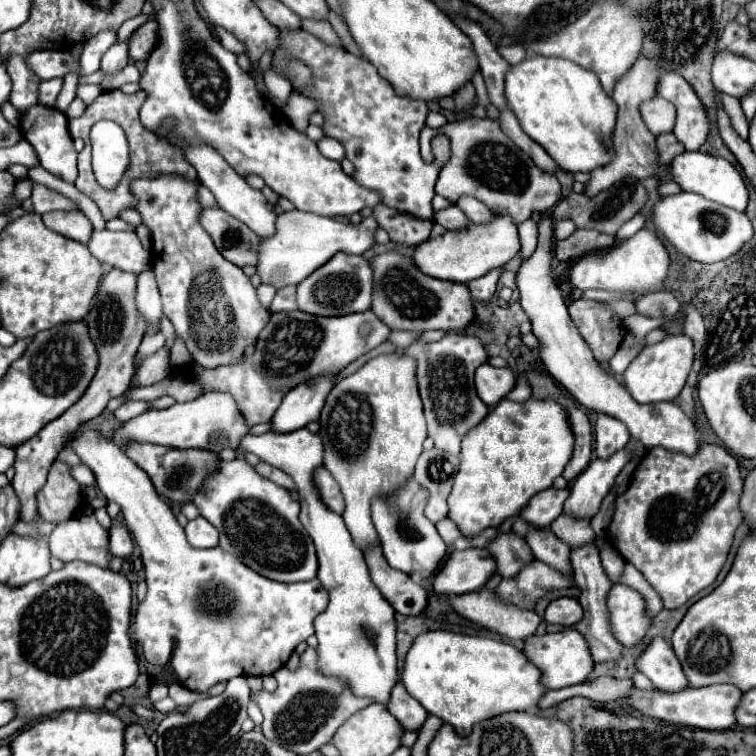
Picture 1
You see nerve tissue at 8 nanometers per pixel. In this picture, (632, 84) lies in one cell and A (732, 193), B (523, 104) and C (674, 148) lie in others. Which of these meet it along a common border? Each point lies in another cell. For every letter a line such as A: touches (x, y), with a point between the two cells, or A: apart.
A: touches (670, 172)
B: touches (612, 136)
C: touches (657, 153)

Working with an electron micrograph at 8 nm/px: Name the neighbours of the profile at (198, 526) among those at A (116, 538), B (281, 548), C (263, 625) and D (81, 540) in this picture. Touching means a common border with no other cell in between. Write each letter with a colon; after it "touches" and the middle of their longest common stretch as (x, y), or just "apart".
A: apart
B: touches (212, 526)
C: touches (192, 545)
D: apart

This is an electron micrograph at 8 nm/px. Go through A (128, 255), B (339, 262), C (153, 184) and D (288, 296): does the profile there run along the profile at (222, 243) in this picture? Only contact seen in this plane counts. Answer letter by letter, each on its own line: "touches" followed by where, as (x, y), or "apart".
A: apart
B: apart
C: touches (214, 242)
D: apart

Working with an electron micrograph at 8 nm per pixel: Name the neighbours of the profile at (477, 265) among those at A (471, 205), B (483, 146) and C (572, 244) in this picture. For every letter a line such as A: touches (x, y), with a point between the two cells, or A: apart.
A: touches (484, 224)
B: touches (508, 216)
C: apart

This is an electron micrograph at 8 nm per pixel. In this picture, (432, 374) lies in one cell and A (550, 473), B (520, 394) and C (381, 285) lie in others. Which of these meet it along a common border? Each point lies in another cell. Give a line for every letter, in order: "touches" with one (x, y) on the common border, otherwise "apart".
A: touches (470, 430)
B: apart
C: touches (454, 331)

